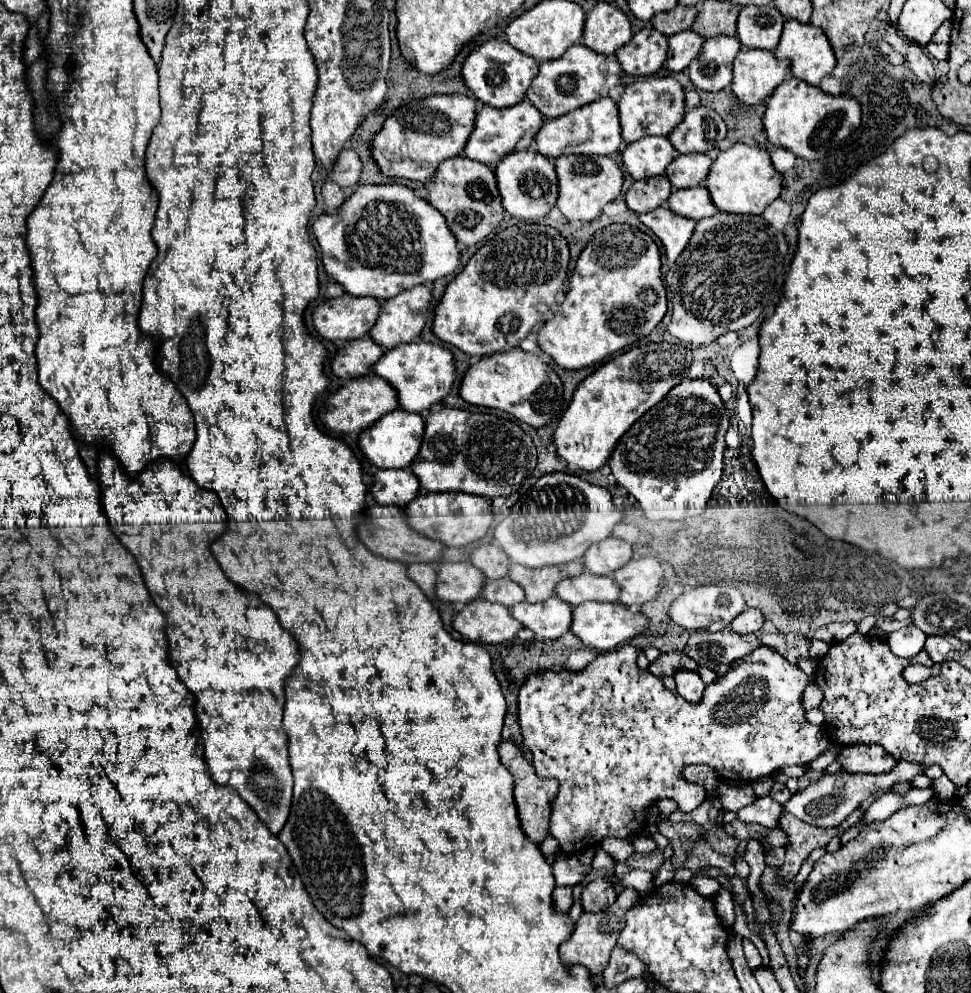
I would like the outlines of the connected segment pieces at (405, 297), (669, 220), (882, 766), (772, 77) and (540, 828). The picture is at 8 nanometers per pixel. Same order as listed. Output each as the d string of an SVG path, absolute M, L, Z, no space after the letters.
M426 286L404 290L382 302L382 312L370 330L370 338L390 350L420 338L430 312L432 292Z
M656 208L648 214L640 214L638 218L662 240L668 262L674 262L680 256L696 226L694 220L684 220L684 216L676 216L670 208Z
M852 744L844 746L836 760L848 772L868 772L882 774L896 766L896 760L878 744Z
M742 48L734 60L732 92L744 104L766 102L790 72L790 60L778 60L774 52Z
M502 740L502 744L498 746L498 754L500 754L500 762L508 768L508 772L514 776L514 802L518 808L518 820L522 826L522 832L532 840L532 842L540 842L548 836L548 818L550 818L550 800L556 796L558 792L558 782L556 780L546 780L540 778L532 764L524 758L524 752L520 746L516 746L514 740Z

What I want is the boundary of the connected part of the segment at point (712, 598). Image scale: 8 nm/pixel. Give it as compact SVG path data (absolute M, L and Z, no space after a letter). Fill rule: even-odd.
M708 584L684 592L670 606L670 618L686 628L708 628L712 622L732 622L746 608L744 596L730 584Z

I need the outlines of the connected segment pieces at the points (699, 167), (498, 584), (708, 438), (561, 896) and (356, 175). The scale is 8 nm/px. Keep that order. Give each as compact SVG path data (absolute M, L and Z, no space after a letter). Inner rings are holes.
M700 152L680 154L666 168L666 178L670 180L672 188L700 186L706 182L710 166L712 166L712 160L708 154L700 154Z
M508 578L488 580L486 586L484 586L482 596L490 602L496 602L496 604L502 604L502 606L508 606L508 608L512 608L512 604L518 604L518 602L526 600L524 590L520 588L520 584L508 580Z
M684 378L618 440L608 464L616 482L640 502L648 520L698 516L720 480L728 426L724 402L712 382Z
M558 886L552 894L552 900L554 900L554 910L558 914L562 912L568 912L570 906L572 906L572 886Z
M348 148L346 152L342 152L338 156L334 170L328 174L328 180L336 182L342 188L350 188L360 182L360 176L362 176L360 156L356 156L356 152L352 152L352 148Z

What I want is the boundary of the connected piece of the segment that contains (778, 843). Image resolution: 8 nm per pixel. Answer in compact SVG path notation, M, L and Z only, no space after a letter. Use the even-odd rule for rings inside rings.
M776 827L766 832L766 841L774 847L781 847L786 845L788 838L780 828Z

